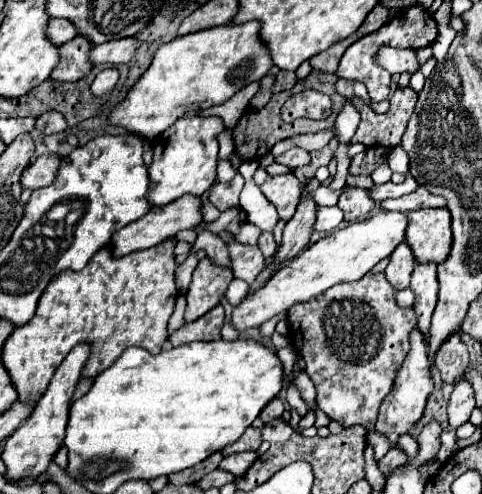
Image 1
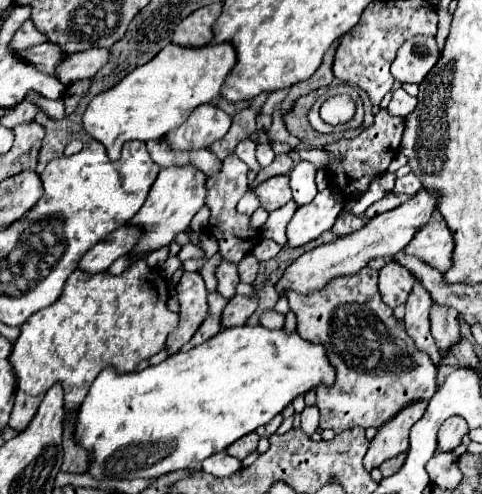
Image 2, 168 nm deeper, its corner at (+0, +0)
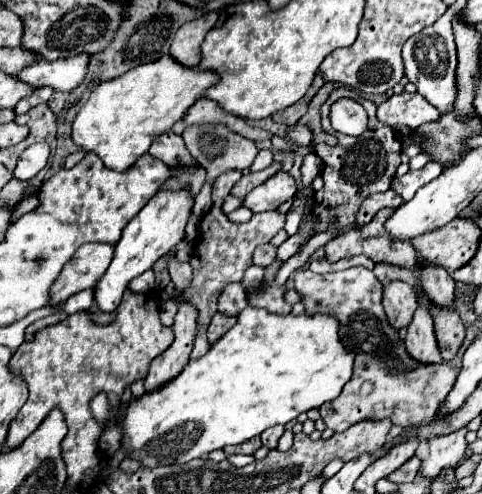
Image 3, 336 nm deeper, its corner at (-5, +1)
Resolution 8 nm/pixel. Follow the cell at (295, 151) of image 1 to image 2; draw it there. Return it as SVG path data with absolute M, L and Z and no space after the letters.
M276 155L276 159L272 161L272 165L268 165L266 169L262 169L258 175L256 175L256 179L248 185L248 189L254 189L256 185L260 185L262 181L266 181L266 179L270 179L270 177L274 177L274 175L284 175L284 173L288 173L290 169L292 169L292 159L290 159L290 155Z

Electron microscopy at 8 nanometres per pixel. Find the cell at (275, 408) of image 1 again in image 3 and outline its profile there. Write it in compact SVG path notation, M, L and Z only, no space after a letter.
M273 426L273 428L267 428L263 434L261 434L261 440L263 440L263 446L267 448L277 448L277 440L279 436L283 434L283 426Z

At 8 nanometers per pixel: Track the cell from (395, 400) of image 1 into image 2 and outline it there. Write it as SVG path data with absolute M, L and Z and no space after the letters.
M420 401L420 405L408 405L404 413L398 413L388 425L378 429L378 435L370 441L370 449L364 457L364 469L370 473L380 467L384 461L408 451L408 433L412 425L424 415L428 401Z

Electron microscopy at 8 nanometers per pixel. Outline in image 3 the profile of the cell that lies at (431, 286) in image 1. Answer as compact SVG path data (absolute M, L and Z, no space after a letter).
M421 304L417 312L413 314L411 324L407 326L407 338L405 338L407 352L421 360L421 362L433 362L441 364L441 350L437 348L437 336L433 328L433 318L429 314L429 308Z

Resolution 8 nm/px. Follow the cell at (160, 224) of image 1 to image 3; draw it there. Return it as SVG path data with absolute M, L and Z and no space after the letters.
M83 244L65 264L51 288L51 304L65 302L71 294L93 288L113 260L113 244Z

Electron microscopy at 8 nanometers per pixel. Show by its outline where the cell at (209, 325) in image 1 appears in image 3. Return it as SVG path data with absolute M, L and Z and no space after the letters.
M229 170L221 176L217 176L217 180L213 182L213 206L211 210L201 218L199 224L199 242L193 250L193 258L191 258L191 266L193 266L193 282L189 286L189 290L183 292L183 296L193 302L199 310L199 332L195 338L195 348L191 352L191 358L199 358L209 350L209 340L207 340L207 326L213 318L213 314L217 312L217 296L221 294L221 290L225 288L225 284L229 282L241 282L243 272L253 264L253 250L259 244L269 242L283 226L285 226L285 216L279 212L263 212L263 214L255 214L249 222L237 224L231 222L227 218L227 214L221 210L223 200L229 196L231 188L235 186L235 182L241 178L241 170Z

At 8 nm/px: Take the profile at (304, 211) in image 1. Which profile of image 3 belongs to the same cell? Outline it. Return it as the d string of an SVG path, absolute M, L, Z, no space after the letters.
M217 312L215 316L213 316L213 320L211 320L211 324L209 324L209 342L211 344L215 344L231 326L235 326L235 322L237 322L237 316L225 316L225 314L221 314L221 312Z

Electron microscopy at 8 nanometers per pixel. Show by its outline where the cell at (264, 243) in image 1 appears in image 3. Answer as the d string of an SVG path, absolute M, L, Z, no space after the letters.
M263 244L263 246L257 246L257 250L253 252L253 264L257 266L269 266L273 264L277 258L277 246L273 244Z

